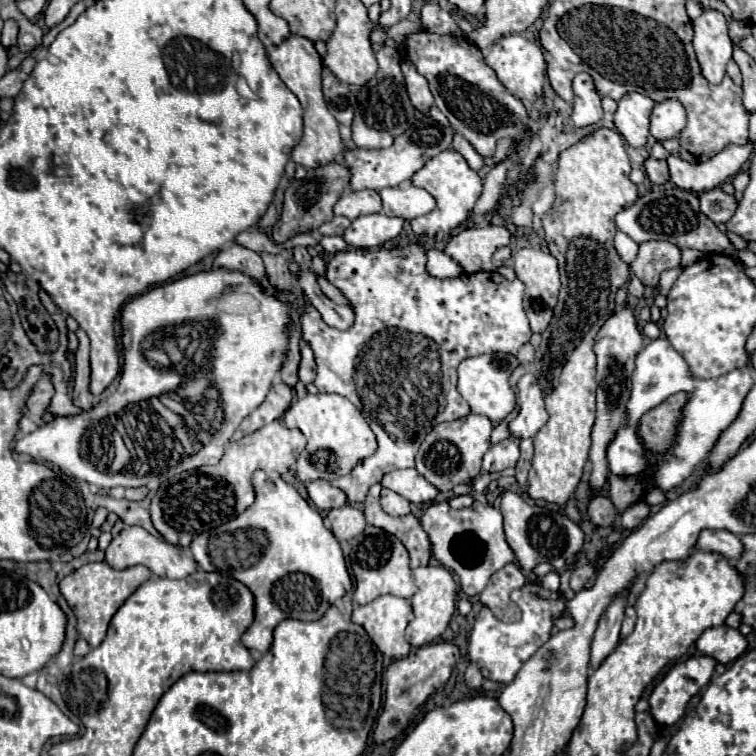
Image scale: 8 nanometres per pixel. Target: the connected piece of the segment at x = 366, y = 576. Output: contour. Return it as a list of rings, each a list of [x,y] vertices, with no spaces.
[[[366,525],[364,533],[360,533],[358,537],[354,537],[350,541],[350,565],[352,565],[352,573],[356,577],[354,603],[366,605],[388,593],[410,601],[412,595],[416,593],[416,585],[414,585],[412,569],[408,565],[408,561],[410,561],[408,551],[400,539],[396,539],[394,535],[390,535],[378,527]]]

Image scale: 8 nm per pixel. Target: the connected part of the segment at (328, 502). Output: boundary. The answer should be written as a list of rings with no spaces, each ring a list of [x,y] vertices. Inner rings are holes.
[[[316,479],[316,481],[310,481],[306,485],[308,489],[308,495],[312,499],[312,503],[322,509],[322,511],[330,511],[334,507],[342,507],[346,503],[346,495],[344,491],[332,487],[328,481],[324,479]]]

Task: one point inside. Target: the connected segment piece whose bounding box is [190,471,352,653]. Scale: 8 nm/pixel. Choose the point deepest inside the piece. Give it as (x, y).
(279, 548)

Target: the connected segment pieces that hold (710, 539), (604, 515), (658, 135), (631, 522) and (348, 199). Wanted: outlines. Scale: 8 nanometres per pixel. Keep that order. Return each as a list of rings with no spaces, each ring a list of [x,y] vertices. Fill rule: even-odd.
[[[706,529],[700,533],[700,539],[696,543],[698,549],[702,551],[716,551],[716,553],[722,553],[724,557],[728,559],[740,559],[740,555],[744,553],[744,545],[742,541],[730,533],[730,531],[712,531],[712,529]]]
[[[594,495],[590,497],[590,503],[588,503],[588,515],[590,515],[590,521],[598,527],[608,527],[612,525],[614,517],[616,517],[616,509],[612,507],[612,501],[606,497],[606,495]]]
[[[664,99],[656,103],[650,117],[650,133],[654,139],[670,139],[684,129],[686,111],[678,99]]]
[[[640,501],[640,503],[632,505],[626,513],[622,513],[622,527],[628,531],[636,529],[648,515],[650,515],[650,507],[644,501]]]
[[[374,189],[346,191],[334,205],[334,215],[344,215],[348,219],[356,219],[360,215],[380,213],[380,211],[382,211],[380,195]]]

